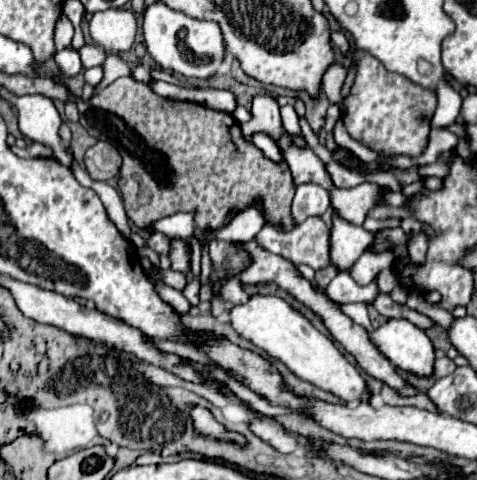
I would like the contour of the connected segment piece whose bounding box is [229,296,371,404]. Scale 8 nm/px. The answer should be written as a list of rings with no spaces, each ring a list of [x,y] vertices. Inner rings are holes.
[[[253,296],[247,304],[233,306],[229,310],[229,322],[243,338],[265,350],[271,358],[281,360],[301,380],[307,380],[345,402],[359,400],[367,404],[371,400],[371,392],[361,372],[347,362],[347,358],[335,348],[335,344],[327,336],[323,336],[305,316],[295,312],[285,300],[275,296]]]

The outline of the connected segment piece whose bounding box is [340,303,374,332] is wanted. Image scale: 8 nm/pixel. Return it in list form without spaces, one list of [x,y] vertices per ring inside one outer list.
[[[349,303],[340,304],[341,310],[345,312],[354,322],[367,328],[368,332],[372,332],[374,328],[371,325],[371,321],[368,314],[367,305],[365,303]]]

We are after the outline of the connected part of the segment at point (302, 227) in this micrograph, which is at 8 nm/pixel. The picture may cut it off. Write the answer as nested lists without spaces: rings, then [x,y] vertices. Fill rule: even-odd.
[[[311,216],[293,230],[283,232],[267,224],[255,240],[269,252],[289,258],[293,264],[309,264],[313,270],[329,266],[329,226]]]

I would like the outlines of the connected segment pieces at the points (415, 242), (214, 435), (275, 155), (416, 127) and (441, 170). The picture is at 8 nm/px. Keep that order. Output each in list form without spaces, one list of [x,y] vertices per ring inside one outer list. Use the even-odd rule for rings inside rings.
[[[411,234],[409,238],[409,254],[411,254],[411,260],[415,262],[425,262],[425,252],[427,252],[427,242],[429,242],[429,236],[425,234]]]
[[[191,406],[191,418],[193,418],[193,430],[197,436],[205,436],[205,438],[211,438],[211,440],[223,440],[223,442],[233,442],[233,444],[239,444],[241,448],[245,448],[247,440],[243,434],[239,432],[233,432],[229,428],[225,428],[209,408],[203,408],[203,406]]]
[[[255,134],[255,136],[253,136],[253,144],[255,144],[269,160],[273,160],[275,164],[283,164],[283,162],[285,162],[281,150],[277,148],[277,144],[275,144],[267,134]]]
[[[353,52],[351,66],[357,66],[357,76],[351,94],[345,98],[347,112],[343,116],[351,138],[365,142],[381,154],[419,156],[427,148],[429,120],[435,110],[435,94],[413,84],[401,74],[389,72],[377,58],[365,52]]]
[[[435,162],[435,164],[423,164],[423,166],[417,166],[419,168],[419,174],[425,178],[425,176],[435,176],[435,178],[445,178],[447,176],[447,166],[441,164],[441,162]]]

